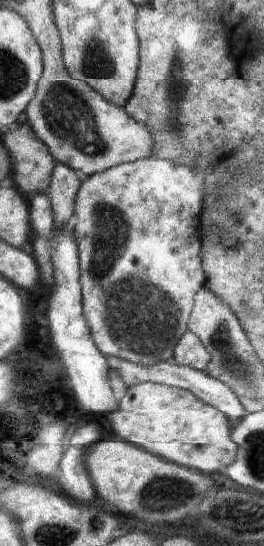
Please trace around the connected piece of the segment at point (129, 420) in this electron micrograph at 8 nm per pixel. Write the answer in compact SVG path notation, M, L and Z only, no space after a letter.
M149 382L129 386L124 397L119 400L118 410L108 414L108 420L122 440L147 450L150 454L206 474L224 472L236 460L238 446L234 440L230 440L232 428L228 425L229 419L188 390Z

